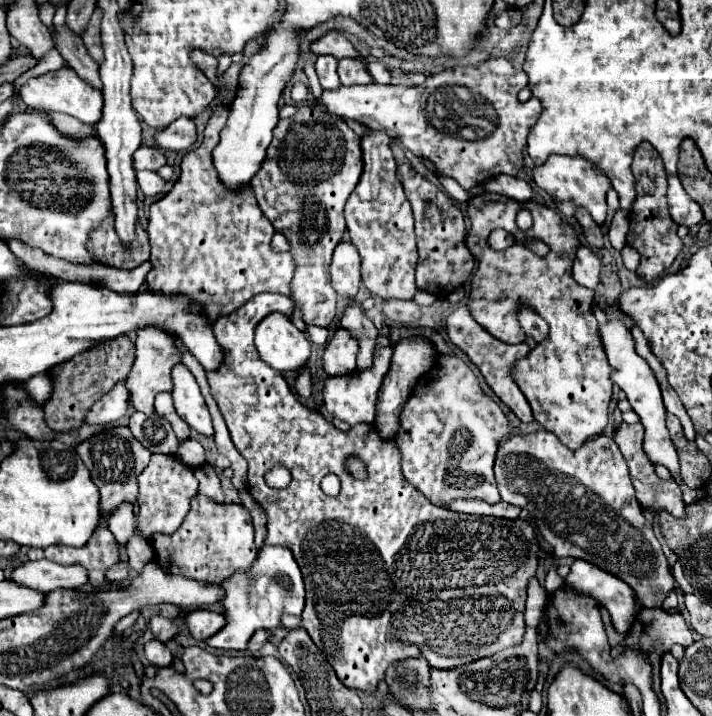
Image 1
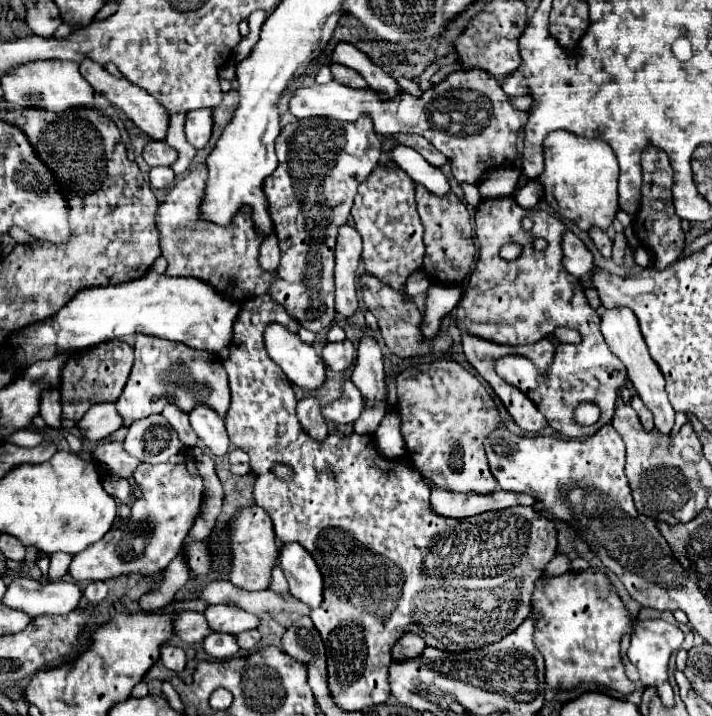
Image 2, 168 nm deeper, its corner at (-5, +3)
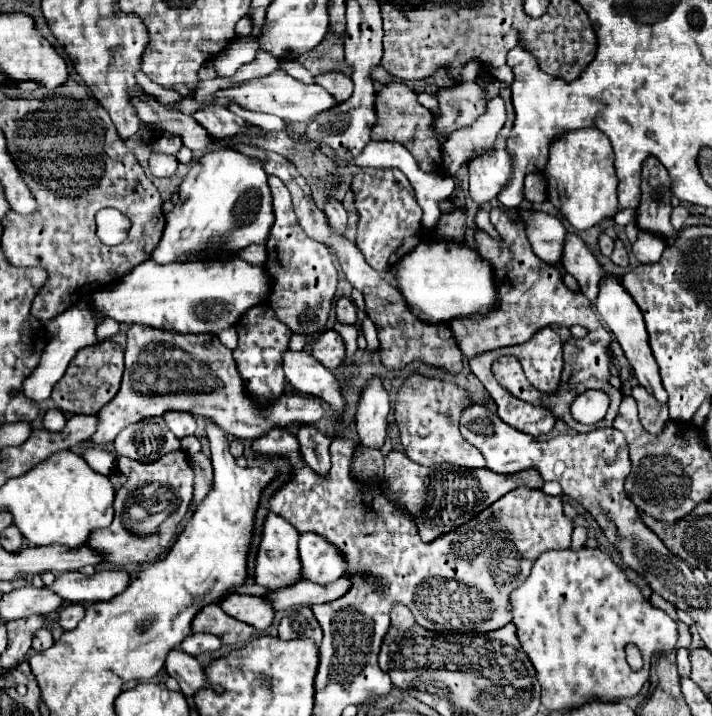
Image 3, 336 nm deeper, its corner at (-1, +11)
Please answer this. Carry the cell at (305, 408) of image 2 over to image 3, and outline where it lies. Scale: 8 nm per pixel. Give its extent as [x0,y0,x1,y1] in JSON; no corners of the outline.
[298,426,330,476]

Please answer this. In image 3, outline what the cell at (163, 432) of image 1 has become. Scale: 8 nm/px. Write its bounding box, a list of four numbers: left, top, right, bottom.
[114,416,180,462]

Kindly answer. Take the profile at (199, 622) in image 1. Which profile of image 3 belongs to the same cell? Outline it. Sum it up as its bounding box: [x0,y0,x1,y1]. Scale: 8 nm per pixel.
[220,594,276,630]

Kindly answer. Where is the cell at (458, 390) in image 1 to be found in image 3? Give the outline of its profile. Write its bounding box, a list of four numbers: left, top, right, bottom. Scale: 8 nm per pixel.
[396,374,484,468]

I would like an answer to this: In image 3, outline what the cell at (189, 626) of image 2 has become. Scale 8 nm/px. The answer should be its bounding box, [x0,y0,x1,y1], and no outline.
[192,604,254,646]

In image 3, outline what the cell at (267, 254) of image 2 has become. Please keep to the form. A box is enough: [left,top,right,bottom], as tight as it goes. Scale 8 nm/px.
[238,246,266,264]

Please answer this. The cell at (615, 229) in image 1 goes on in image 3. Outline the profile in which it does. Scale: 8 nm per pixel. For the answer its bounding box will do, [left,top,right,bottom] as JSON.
[612,240,630,268]

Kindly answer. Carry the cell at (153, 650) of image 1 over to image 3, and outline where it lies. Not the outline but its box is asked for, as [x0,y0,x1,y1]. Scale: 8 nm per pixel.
[164,648,210,698]

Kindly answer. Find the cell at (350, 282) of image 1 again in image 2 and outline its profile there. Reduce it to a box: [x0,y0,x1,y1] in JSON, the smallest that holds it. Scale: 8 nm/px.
[336,224,362,318]

